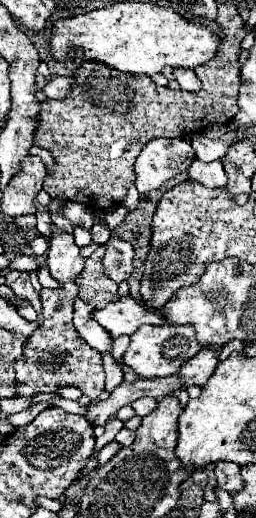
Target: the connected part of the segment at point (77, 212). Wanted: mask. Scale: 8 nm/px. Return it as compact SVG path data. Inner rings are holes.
M66 201L64 217L68 217L74 225L80 225L80 227L84 227L84 229L92 229L92 225L94 225L94 219L92 219L90 209L88 209L86 205L80 205L80 203Z

